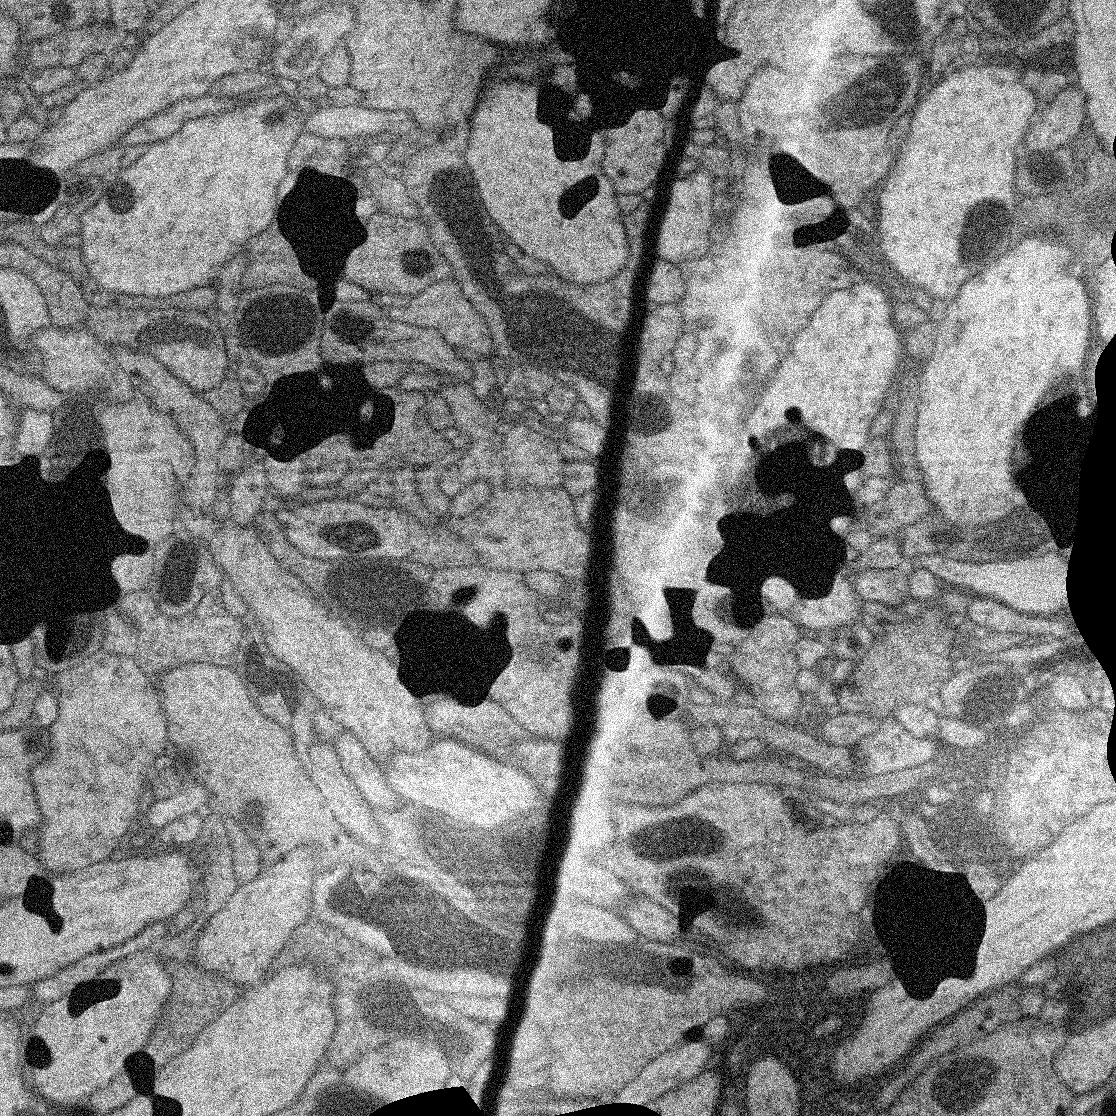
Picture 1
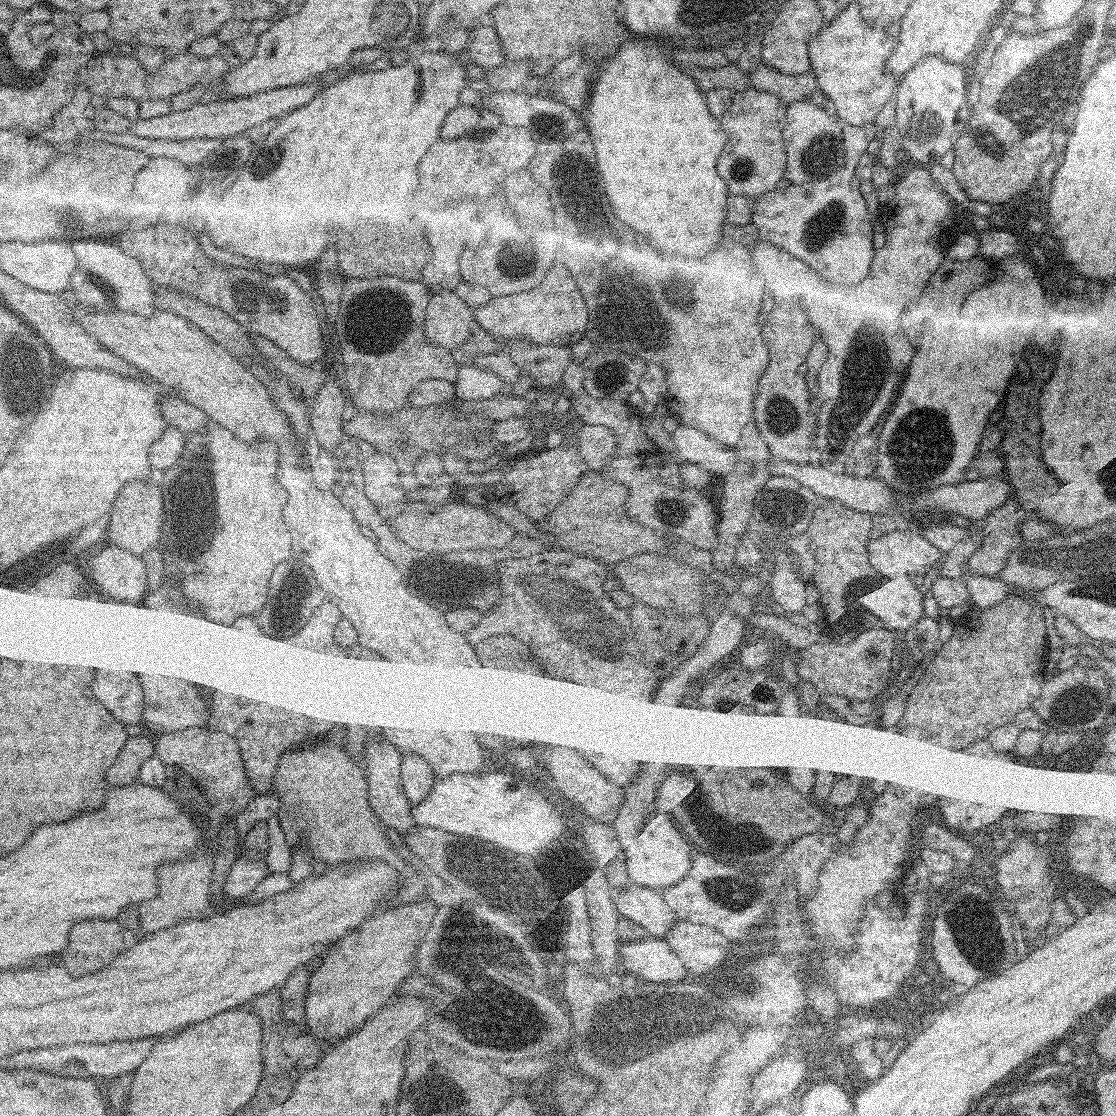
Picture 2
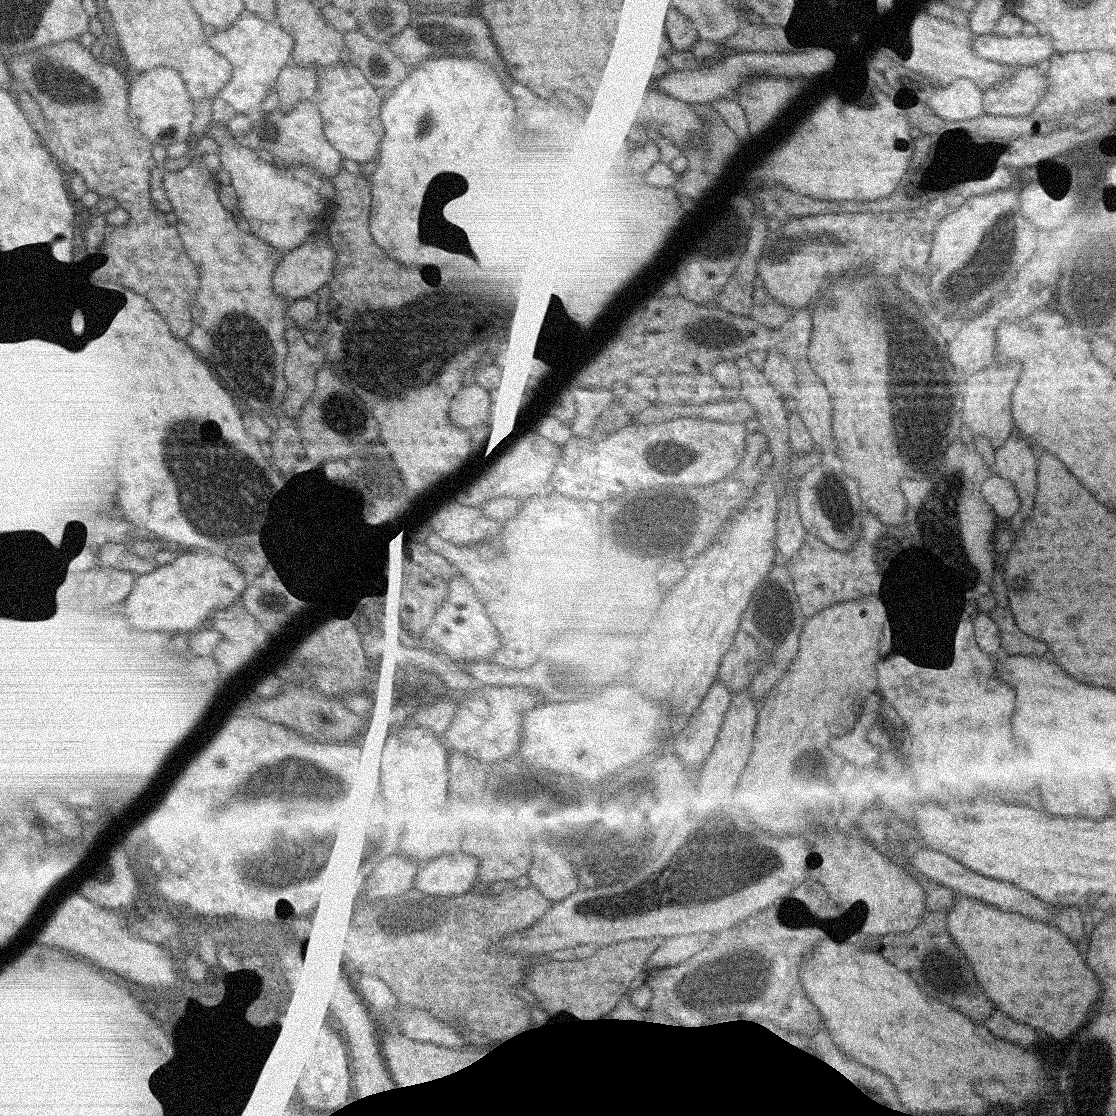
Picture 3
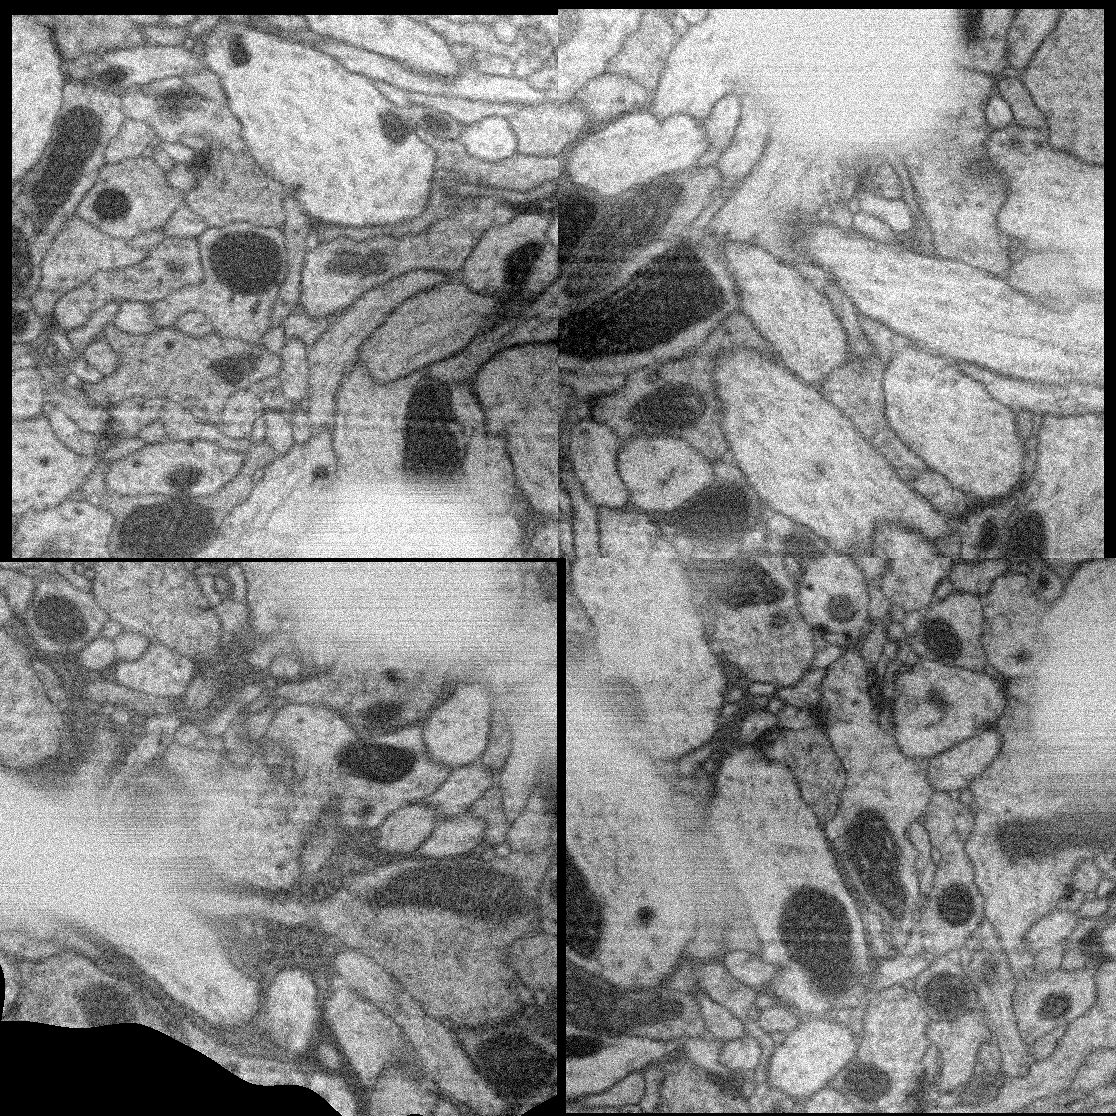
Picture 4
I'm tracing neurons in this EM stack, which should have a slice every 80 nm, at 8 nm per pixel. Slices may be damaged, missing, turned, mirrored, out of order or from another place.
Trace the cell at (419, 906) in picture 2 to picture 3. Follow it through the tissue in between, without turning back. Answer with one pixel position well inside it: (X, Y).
(880, 897)

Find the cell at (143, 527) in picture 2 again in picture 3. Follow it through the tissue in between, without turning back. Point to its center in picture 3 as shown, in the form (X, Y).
(985, 401)

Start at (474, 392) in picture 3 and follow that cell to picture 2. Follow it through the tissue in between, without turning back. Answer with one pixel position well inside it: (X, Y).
(692, 445)

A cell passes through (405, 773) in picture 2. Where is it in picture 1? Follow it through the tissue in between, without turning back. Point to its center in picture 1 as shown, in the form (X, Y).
(354, 760)

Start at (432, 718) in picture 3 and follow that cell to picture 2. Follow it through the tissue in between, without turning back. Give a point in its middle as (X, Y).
(583, 642)

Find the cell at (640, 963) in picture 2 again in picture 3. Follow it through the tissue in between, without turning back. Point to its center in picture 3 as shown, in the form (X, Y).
(454, 874)

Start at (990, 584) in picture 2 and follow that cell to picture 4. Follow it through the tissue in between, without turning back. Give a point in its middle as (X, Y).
(706, 1054)

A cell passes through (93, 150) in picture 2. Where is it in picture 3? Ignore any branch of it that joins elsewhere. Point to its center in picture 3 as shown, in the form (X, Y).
(1019, 98)

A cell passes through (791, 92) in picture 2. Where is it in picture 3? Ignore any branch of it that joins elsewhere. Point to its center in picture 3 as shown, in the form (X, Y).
(296, 83)

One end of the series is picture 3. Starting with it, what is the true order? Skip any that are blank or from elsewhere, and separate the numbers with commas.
3, 1, 4, 2

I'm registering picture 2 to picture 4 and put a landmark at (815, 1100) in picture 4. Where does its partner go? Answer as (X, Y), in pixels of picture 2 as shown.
(883, 640)

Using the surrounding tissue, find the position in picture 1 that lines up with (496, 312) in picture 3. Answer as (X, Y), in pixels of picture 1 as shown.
(531, 343)

